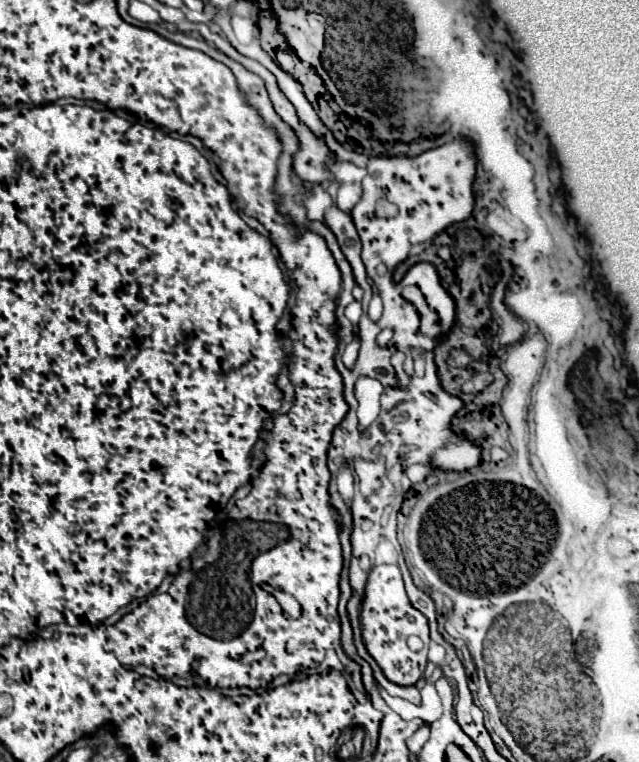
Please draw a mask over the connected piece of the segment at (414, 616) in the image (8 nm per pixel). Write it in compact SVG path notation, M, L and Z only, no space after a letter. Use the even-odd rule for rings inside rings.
M373 566L365 584L365 598L361 602L359 620L367 652L381 666L383 674L393 684L413 686L423 676L427 666L429 624L427 618L411 606L399 566ZM413 640L417 640L417 644Z

